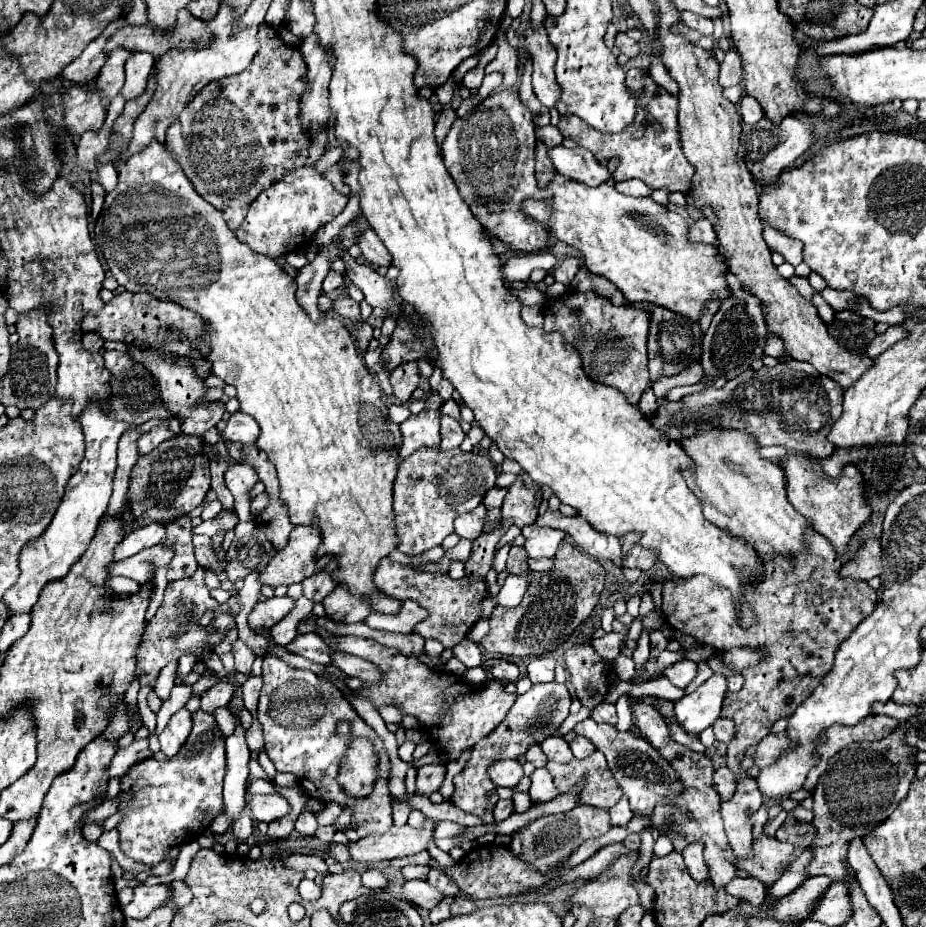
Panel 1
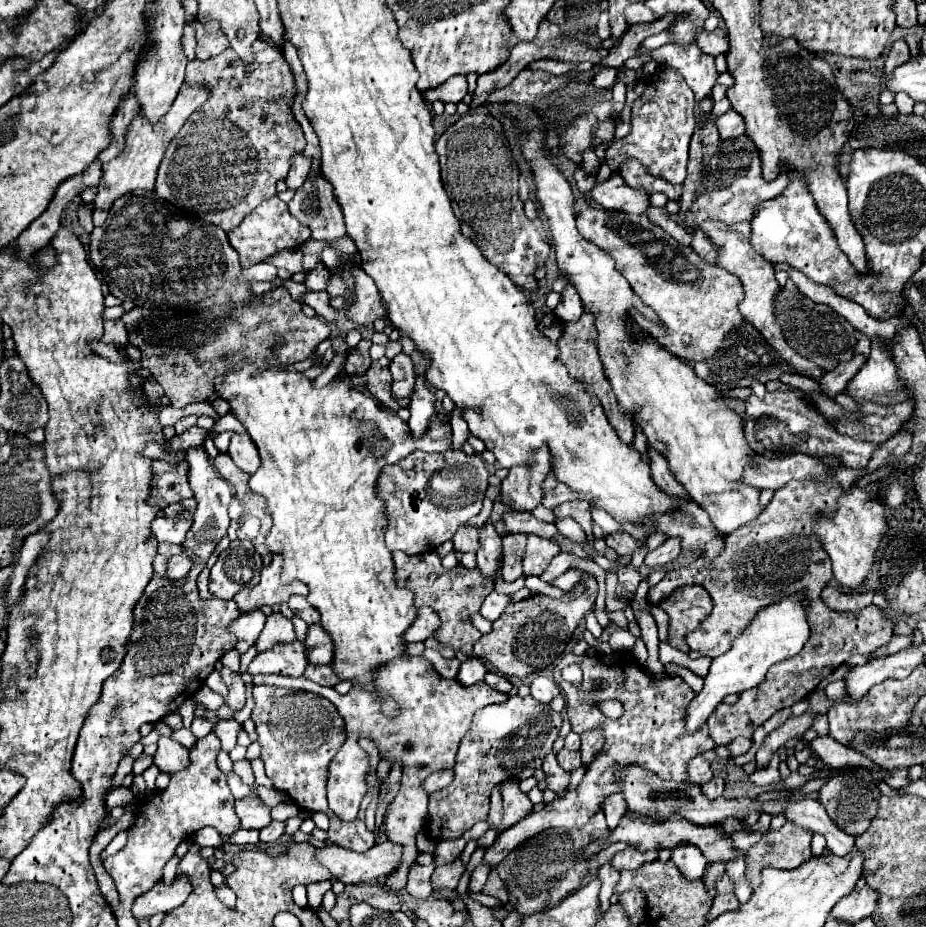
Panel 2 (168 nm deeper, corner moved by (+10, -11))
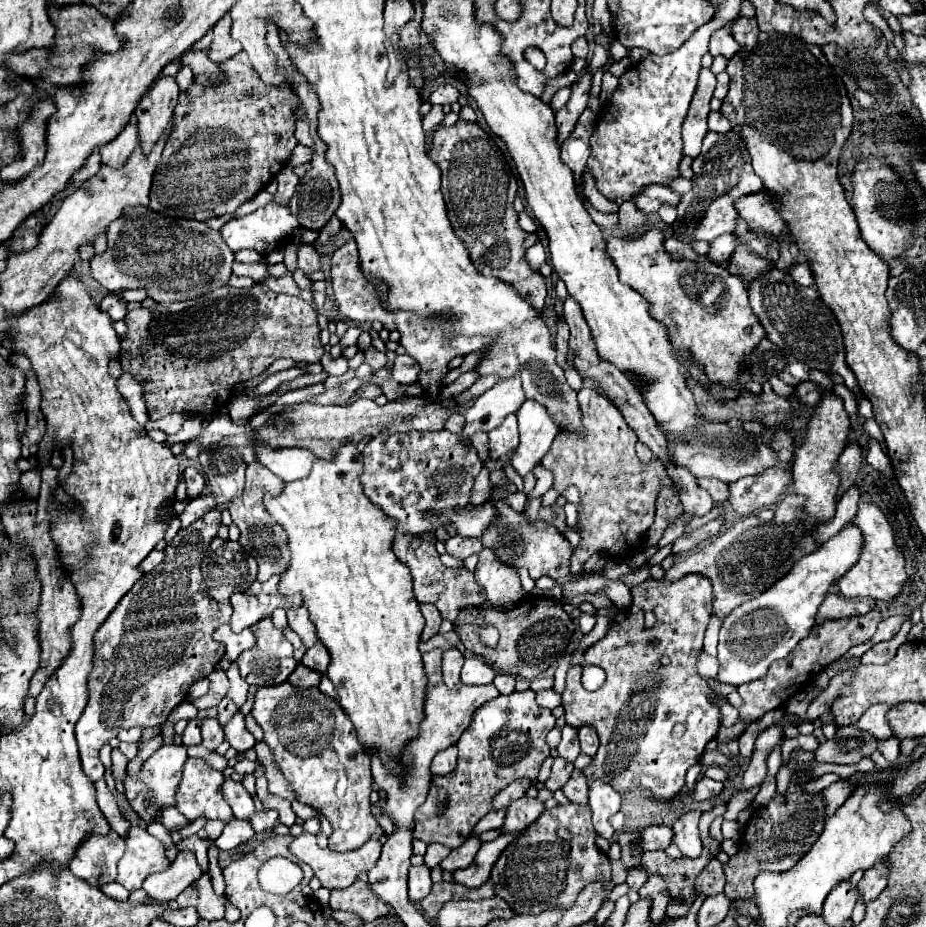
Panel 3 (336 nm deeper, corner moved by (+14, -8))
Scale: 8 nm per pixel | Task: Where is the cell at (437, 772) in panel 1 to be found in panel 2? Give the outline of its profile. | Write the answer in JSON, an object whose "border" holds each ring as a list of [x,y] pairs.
{"border":[[[441,770],[441,772],[433,772],[431,776],[427,776],[427,780],[423,782],[423,790],[427,794],[433,794],[441,788],[445,788],[449,782],[453,780],[453,772],[451,770]]]}

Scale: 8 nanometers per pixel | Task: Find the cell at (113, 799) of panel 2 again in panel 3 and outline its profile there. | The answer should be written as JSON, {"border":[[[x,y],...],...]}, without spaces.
{"border":[[[113,749],[113,755],[111,757],[113,757],[113,777],[115,777],[115,781],[123,781],[129,759],[119,749]]]}

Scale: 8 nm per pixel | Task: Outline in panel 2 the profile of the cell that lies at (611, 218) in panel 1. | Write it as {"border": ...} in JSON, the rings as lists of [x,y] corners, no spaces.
{"border":[[[585,206],[577,214],[577,230],[581,236],[599,248],[607,250],[619,272],[627,278],[633,292],[641,302],[655,310],[661,324],[655,324],[637,310],[631,312],[639,324],[643,324],[671,354],[699,362],[713,356],[727,332],[741,324],[743,316],[737,304],[743,300],[743,288],[737,276],[731,272],[707,264],[689,246],[679,246],[665,230],[651,224],[645,214],[625,214]]]}

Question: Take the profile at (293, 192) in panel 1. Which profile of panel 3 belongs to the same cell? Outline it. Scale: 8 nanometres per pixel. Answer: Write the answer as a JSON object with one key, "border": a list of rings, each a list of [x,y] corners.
{"border":[[[267,203],[245,217],[231,219],[219,233],[231,251],[255,249],[257,253],[267,255],[281,247],[283,239],[297,225],[299,223],[295,215],[291,215],[289,207]]]}

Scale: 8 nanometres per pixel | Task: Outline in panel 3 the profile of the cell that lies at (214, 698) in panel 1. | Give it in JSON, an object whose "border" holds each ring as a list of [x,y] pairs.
{"border":[[[191,719],[185,733],[183,733],[183,745],[185,747],[191,747],[191,745],[199,745],[201,743],[201,733],[199,733],[199,725],[201,721],[199,719]]]}

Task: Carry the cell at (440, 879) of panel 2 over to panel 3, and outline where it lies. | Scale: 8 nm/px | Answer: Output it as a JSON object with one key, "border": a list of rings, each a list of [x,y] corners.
{"border":[[[479,835],[469,837],[461,847],[453,849],[445,861],[441,861],[441,869],[453,873],[453,871],[457,871],[457,869],[465,869],[465,867],[469,867],[469,865],[473,863],[473,859],[475,859],[479,847],[481,847],[481,839],[479,839]]]}

